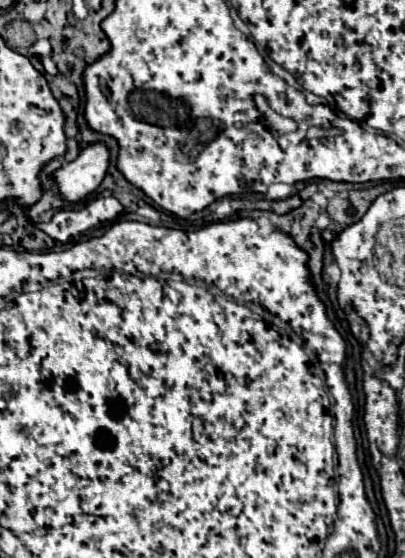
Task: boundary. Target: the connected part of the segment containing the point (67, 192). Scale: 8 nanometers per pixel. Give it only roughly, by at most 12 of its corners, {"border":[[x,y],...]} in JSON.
{"border":[[106,145],[86,147],[52,179],[60,199],[76,203],[106,175]]}

